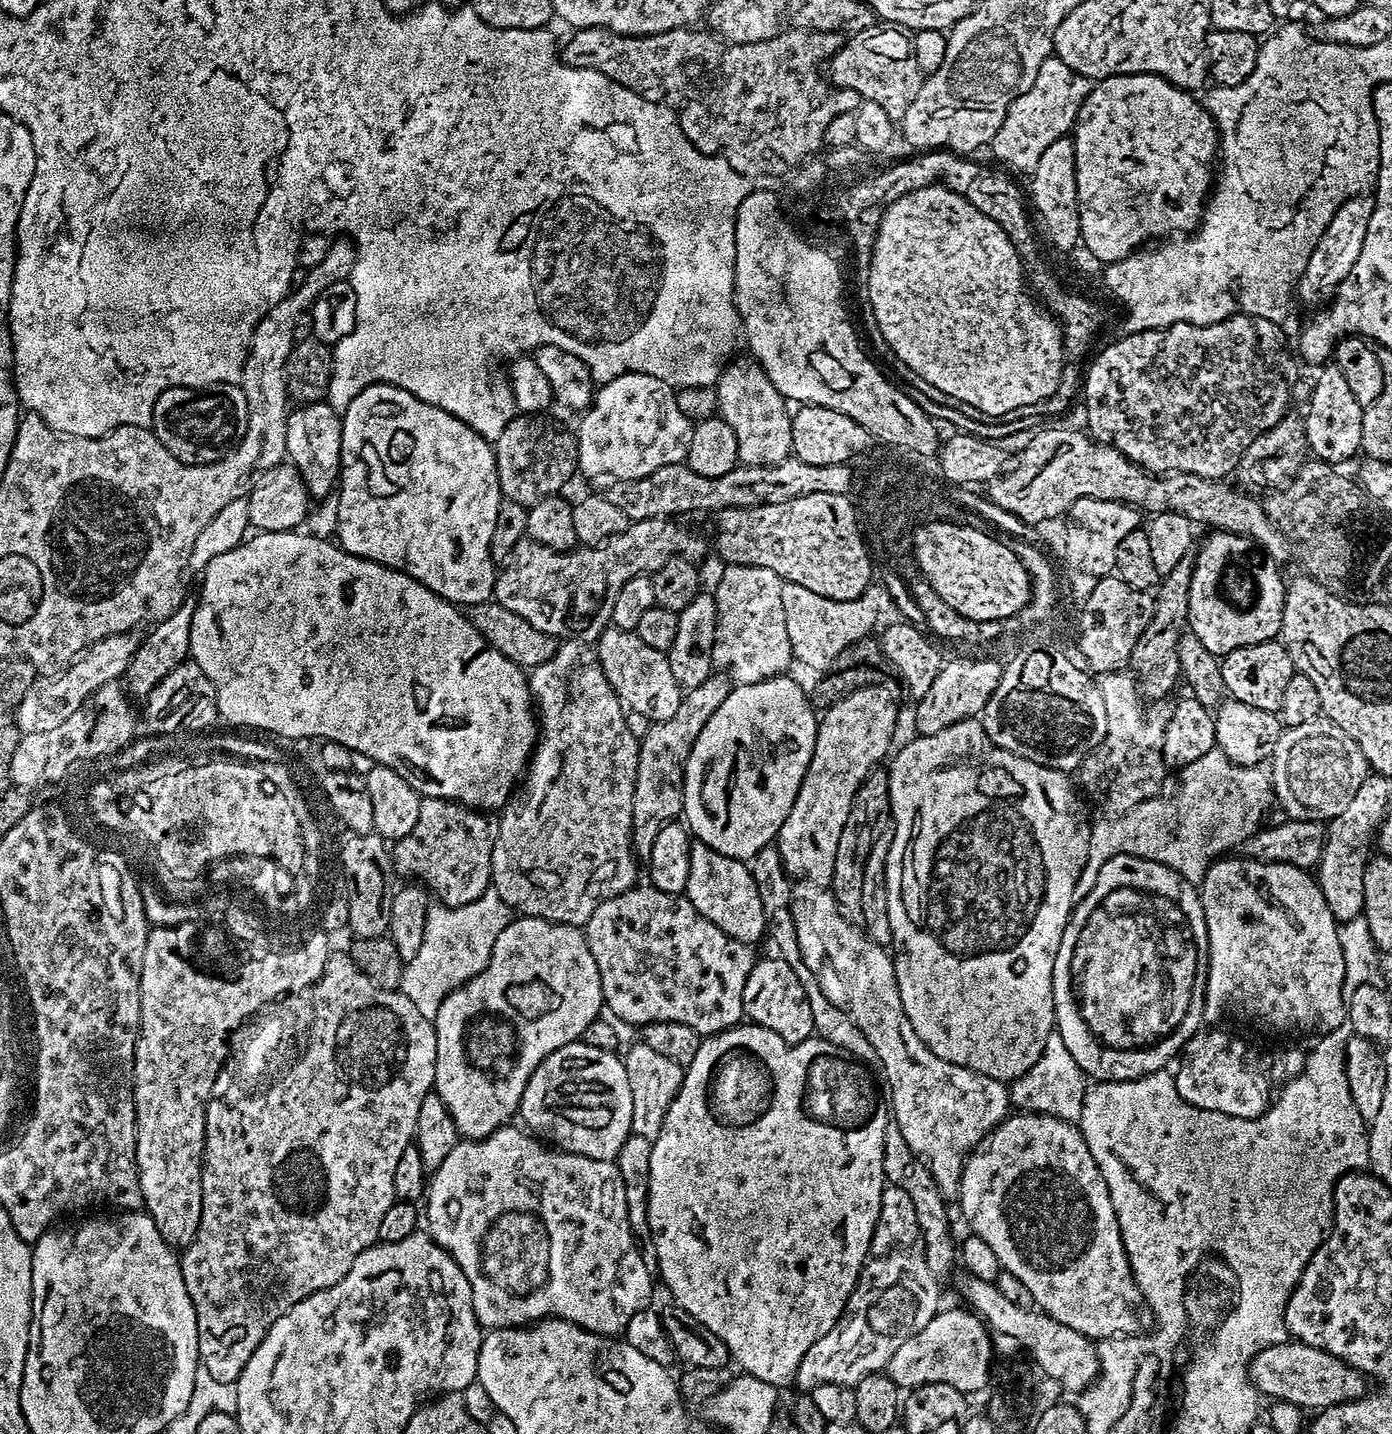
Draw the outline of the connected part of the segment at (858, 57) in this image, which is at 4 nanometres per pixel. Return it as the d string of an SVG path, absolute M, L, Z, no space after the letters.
M873 26L851 33L828 61L826 72L837 88L849 88L859 94L861 100L878 102L893 122L903 120L906 110L910 110L910 102L918 98L922 83L922 73L912 53L909 33L895 26Z

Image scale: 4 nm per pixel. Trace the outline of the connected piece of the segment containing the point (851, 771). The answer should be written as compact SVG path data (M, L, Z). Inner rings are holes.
M888 684L863 688L850 694L850 698L842 698L842 702L819 717L810 766L802 778L794 806L790 814L786 814L786 822L782 822L774 841L789 877L808 880L811 884L831 885L834 854L838 854L838 834L842 834L842 826L846 826L846 818L856 801L856 791L893 747L896 696L890 689Z

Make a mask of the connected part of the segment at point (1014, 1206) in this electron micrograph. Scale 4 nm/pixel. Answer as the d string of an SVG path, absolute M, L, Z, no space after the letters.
M1016 1112L1005 1116L1004 1121L988 1133L984 1143L965 1159L960 1179L959 1200L960 1212L968 1219L968 1224L972 1227L969 1228L971 1235L982 1238L982 1242L986 1242L990 1250L994 1250L1003 1271L1014 1274L1014 1278L1022 1281L1022 1286L1030 1290L1032 1303L1039 1311L1096 1342L1111 1340L1121 1334L1136 1334L1141 1331L1140 1308L1142 1312L1144 1296L1138 1290L1134 1282L1134 1274L1130 1270L1130 1262L1122 1242L1114 1202L1110 1202L1110 1190L1098 1170L1098 1162L1094 1162L1094 1154L1090 1154L1090 1146L1086 1146L1086 1138L1073 1121L1059 1120L1053 1116L1040 1116L1037 1112Z

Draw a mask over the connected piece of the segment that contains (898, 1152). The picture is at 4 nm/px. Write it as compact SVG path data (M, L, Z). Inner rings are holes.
M888 1126L884 1129L882 1166L885 1181L898 1186L911 1199L918 1217L920 1240L922 1245L924 1244L922 1255L930 1274L937 1278L943 1278L944 1275L947 1277L950 1269L957 1263L958 1244L955 1239L952 1241L952 1228L948 1225L948 1208L944 1205L947 1204L946 1198L938 1190L930 1170L922 1161L916 1159L910 1146L906 1146L906 1138L902 1138L902 1130L898 1130L895 1126Z

